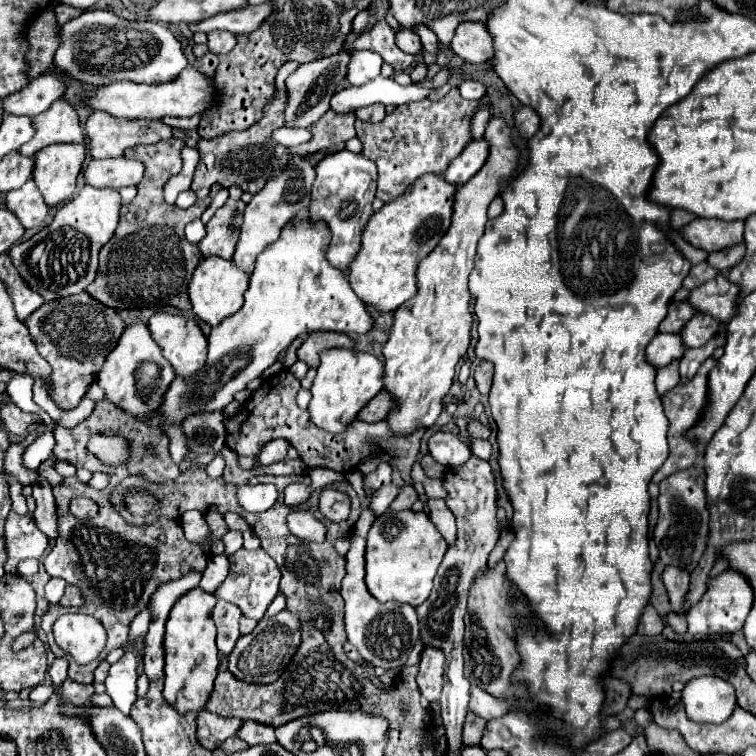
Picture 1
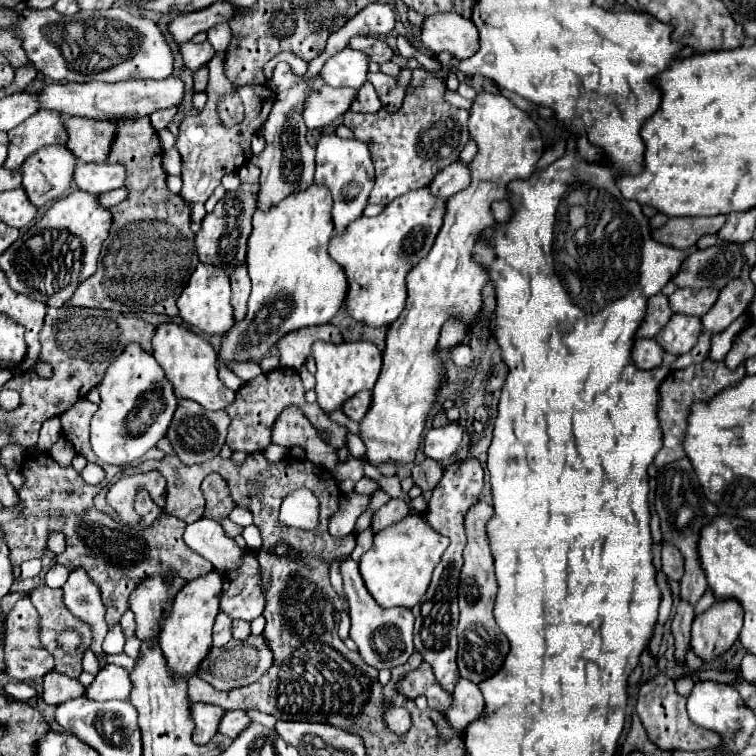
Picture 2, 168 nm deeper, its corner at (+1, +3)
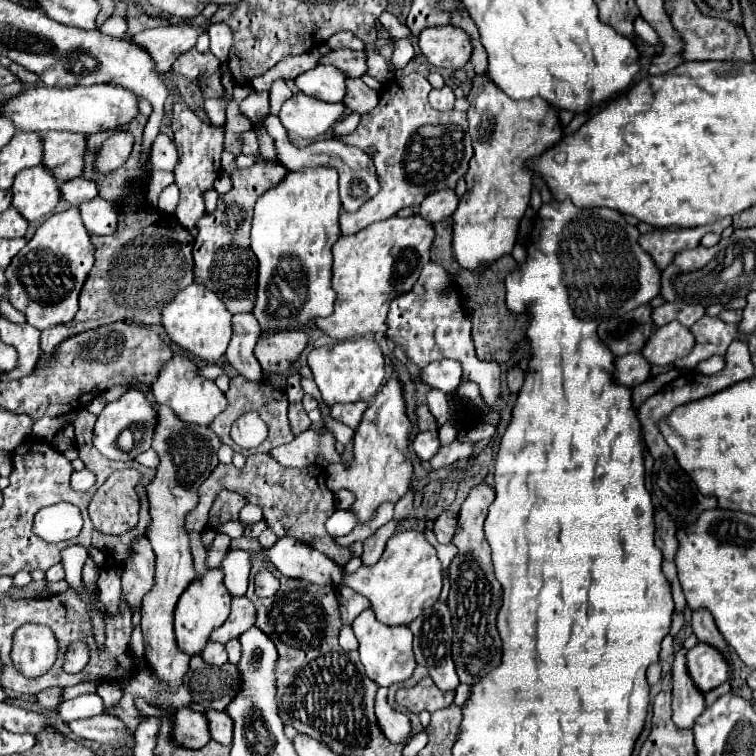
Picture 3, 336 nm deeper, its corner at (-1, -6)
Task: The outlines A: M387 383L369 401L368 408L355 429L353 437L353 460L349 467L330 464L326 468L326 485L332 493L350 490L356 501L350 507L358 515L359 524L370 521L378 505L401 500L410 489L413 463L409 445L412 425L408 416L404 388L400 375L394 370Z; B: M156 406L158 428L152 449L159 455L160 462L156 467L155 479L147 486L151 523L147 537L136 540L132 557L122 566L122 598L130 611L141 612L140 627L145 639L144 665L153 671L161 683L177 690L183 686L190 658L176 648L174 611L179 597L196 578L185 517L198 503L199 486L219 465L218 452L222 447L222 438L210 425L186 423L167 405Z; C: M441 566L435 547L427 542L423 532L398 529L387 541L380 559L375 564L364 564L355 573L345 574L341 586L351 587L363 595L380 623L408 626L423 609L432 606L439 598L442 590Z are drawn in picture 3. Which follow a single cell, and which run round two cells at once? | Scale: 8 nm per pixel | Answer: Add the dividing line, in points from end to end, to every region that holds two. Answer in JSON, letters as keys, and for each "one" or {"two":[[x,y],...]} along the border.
{"A":"one","B":{"two":[[146,537],[154,555],[155,567],[152,587],[142,597],[140,609]]},"C":"one"}

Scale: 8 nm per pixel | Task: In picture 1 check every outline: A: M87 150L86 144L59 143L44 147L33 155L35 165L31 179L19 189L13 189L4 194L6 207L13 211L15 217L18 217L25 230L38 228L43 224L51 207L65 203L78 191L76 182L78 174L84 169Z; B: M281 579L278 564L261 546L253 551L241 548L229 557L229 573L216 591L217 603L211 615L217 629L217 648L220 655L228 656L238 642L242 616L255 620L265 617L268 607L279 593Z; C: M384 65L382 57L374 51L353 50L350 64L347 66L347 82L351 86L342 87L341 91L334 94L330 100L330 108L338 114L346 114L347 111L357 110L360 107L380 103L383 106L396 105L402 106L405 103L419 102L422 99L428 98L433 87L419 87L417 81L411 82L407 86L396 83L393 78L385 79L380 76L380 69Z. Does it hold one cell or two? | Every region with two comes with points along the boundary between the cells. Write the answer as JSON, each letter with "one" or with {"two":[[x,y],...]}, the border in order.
{"A":{"two":[[31,179],[34,181],[43,200],[51,206]]},"B":{"two":[[217,598],[224,598],[231,602],[243,615]]},"C":{"two":[[379,76],[364,84],[351,86]]}}

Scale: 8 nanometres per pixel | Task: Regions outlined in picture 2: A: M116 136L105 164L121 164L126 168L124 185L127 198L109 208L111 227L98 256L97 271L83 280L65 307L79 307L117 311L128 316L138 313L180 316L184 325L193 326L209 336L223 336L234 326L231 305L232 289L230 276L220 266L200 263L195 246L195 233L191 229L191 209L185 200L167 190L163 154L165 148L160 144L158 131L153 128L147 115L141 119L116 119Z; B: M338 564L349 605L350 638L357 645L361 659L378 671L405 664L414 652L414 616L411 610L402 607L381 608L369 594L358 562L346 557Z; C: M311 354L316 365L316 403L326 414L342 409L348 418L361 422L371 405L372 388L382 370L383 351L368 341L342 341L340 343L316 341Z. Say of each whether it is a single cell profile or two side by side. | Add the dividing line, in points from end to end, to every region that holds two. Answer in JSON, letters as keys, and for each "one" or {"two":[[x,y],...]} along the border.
{"A":{"two":[[200,263],[190,273],[180,294],[176,298],[175,305],[178,315]]},"B":"one","C":{"two":[[371,391],[359,391],[342,408]]}}

